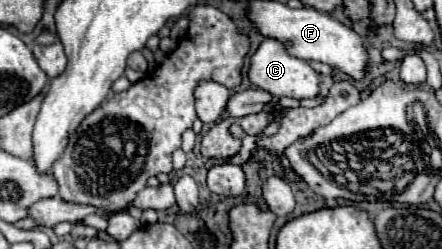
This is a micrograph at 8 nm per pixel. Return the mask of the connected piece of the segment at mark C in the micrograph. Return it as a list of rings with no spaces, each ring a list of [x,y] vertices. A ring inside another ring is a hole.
[[[264,39],[262,45],[256,49],[250,61],[250,71],[248,71],[250,83],[272,93],[274,97],[294,97],[294,99],[304,99],[304,97],[318,97],[320,95],[320,75],[302,59],[292,57],[284,43],[278,39]]]

